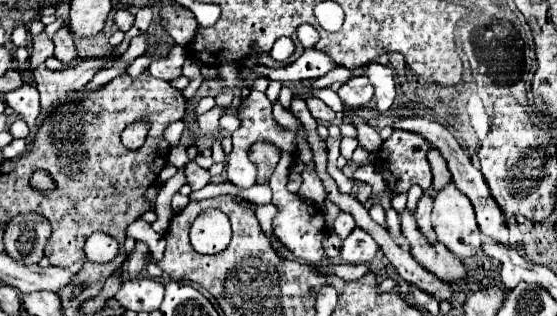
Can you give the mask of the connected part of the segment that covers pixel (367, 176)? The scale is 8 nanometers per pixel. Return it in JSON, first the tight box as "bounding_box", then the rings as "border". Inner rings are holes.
{"bounding_box":[352,165,386,193],"border":[[[366,165],[366,167],[362,167],[362,169],[357,169],[354,171],[352,179],[361,181],[362,183],[370,183],[372,189],[374,189],[374,193],[380,193],[380,191],[386,187],[384,177],[382,177],[380,171],[376,169],[376,165]]]}

